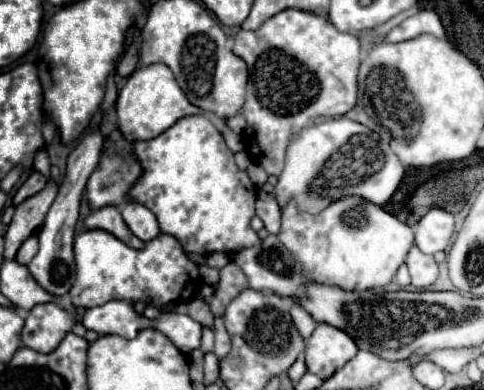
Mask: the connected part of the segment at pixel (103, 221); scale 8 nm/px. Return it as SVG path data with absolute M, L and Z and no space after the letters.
M104 206L98 210L92 210L86 220L84 220L84 228L86 230L106 230L110 234L114 234L118 240L122 240L124 244L132 246L132 248L142 248L144 242L140 238L136 238L128 226L122 220L120 208L118 206Z

